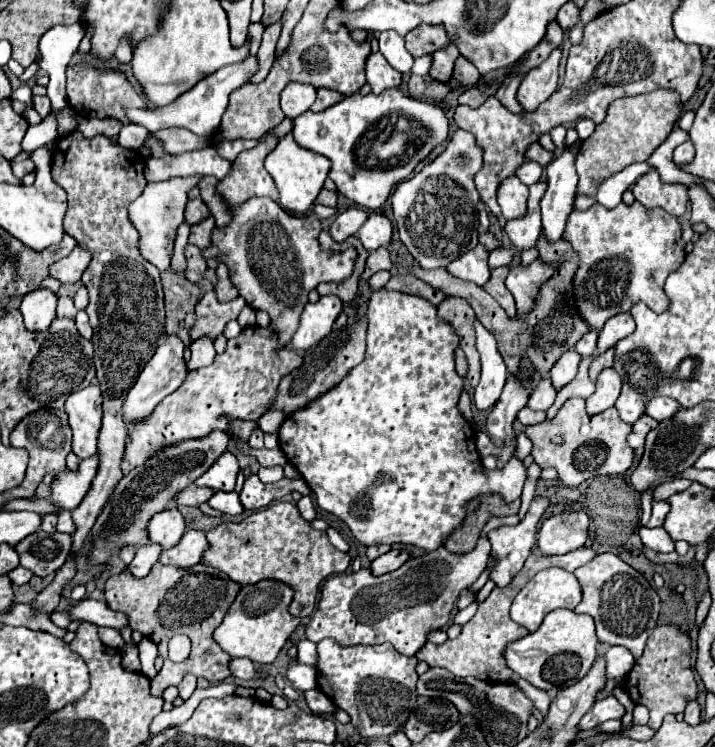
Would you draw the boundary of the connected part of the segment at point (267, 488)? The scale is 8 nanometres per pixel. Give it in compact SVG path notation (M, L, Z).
M251 474L245 484L243 484L243 490L239 494L239 500L243 504L245 510L259 510L259 508L265 508L267 504L291 494L291 492L301 492L303 496L305 494L311 494L309 486L301 480L301 478L283 478L275 484L263 484L257 474Z

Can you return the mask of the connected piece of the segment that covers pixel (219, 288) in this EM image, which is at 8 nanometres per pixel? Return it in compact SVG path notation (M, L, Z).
M223 264L217 266L217 286L215 286L215 294L217 294L217 298L221 302L227 302L227 300L233 300L233 298L239 296L237 288L231 284L227 266L223 266Z

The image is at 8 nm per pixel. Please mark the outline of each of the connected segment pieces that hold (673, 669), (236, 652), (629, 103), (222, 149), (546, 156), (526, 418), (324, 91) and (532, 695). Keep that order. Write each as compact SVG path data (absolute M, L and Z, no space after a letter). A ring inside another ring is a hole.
M657 626L643 650L643 656L635 662L633 670L627 676L627 692L635 704L643 704L649 708L649 726L659 730L663 723L665 714L681 714L685 710L685 704L689 698L697 698L697 684L695 684L695 674L691 670L691 640L687 634L683 634L675 626Z
M263 580L259 584L243 586L237 598L233 600L231 608L227 610L223 622L213 632L215 642L231 658L249 658L257 664L271 664L277 658L283 644L289 640L291 632L301 622L299 618L287 612L291 598L293 598L293 590L277 580Z
M655 90L649 94L615 100L609 106L605 120L597 126L595 134L581 144L577 154L575 166L579 174L579 194L595 194L597 184L607 176L621 172L629 164L645 162L665 142L681 112L683 102L675 90Z
M223 140L223 142L219 142L219 146L217 146L217 154L219 154L221 158L233 162L239 152L249 150L249 148L253 148L253 146L257 146L257 140L231 140L231 142L229 142L229 140Z
M533 142L533 144L527 148L525 158L527 158L527 160L535 160L535 162L539 162L539 164L545 168L545 166L553 160L553 154L547 152L539 142Z
M525 406L523 410L519 410L517 420L519 420L523 426L531 426L531 424L543 422L543 420L545 420L545 414L543 414L543 412L535 412L535 410L531 410L531 408Z
M317 88L317 100L313 102L313 106L309 110L321 112L321 110L329 108L331 104L337 104L339 100L343 100L341 92L335 92L335 90L329 90L329 88Z
M522 678L515 685L535 704L537 709L543 712L543 716L547 714L551 698L547 691L535 688Z

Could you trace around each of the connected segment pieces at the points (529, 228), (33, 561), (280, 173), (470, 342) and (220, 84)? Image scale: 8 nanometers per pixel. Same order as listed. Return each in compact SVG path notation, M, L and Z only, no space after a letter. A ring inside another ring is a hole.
M535 182L529 188L529 200L527 200L527 216L519 218L519 220L509 220L505 224L505 232L511 238L513 246L523 252L527 248L533 248L539 232L541 232L541 214L539 214L539 200L543 196L543 192L547 190L545 182Z
M33 532L27 540L15 544L19 562L23 568L31 570L39 578L55 574L67 560L71 552L71 536L61 532Z
M289 132L289 136L279 140L275 150L271 150L269 156L265 158L265 170L277 184L279 204L293 214L305 214L311 210L311 206L329 174L329 160L307 148L301 148Z
M445 298L439 306L439 318L447 324L451 324L455 328L455 332L459 334L459 348L465 352L467 362L469 362L469 372L467 372L467 384L471 388L475 388L479 384L479 374L481 374L481 364L479 364L479 352L475 350L475 330L473 330L473 322L475 322L475 314L473 308L467 304L467 300L463 298Z
M247 56L243 62L231 64L227 68L221 68L219 72L213 72L211 76L205 76L203 80L199 80L199 84L195 84L195 88L187 90L183 96L179 96L179 100L171 102L169 106L163 108L145 108L145 110L127 110L127 116L131 118L131 122L145 126L149 132L157 132L163 128L171 128L171 126L179 126L179 128L187 128L197 136L211 136L221 122L221 116L227 108L227 98L231 92L235 92L239 86L247 84L249 78L259 70L259 62L257 56Z

